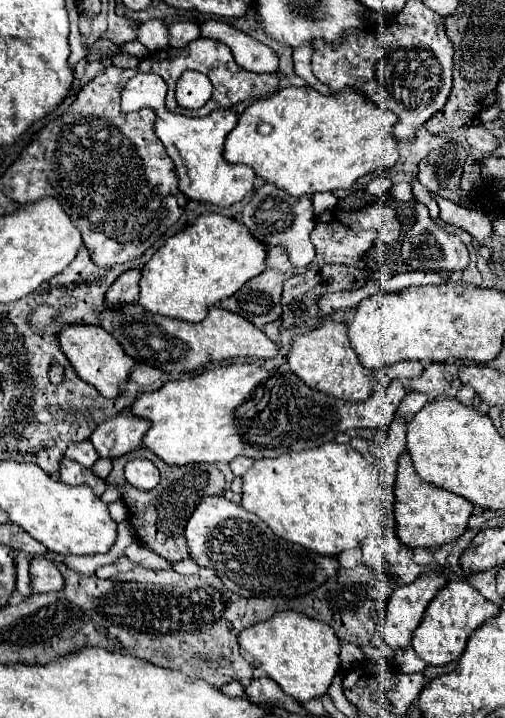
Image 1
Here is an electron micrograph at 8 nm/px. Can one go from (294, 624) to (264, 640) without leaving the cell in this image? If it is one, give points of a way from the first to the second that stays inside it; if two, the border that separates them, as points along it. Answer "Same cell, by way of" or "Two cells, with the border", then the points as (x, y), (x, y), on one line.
Same cell, by way of (282, 637)

